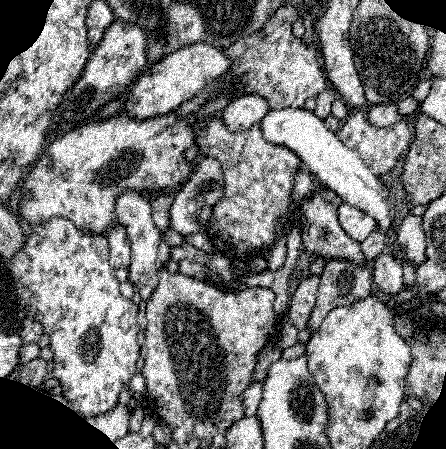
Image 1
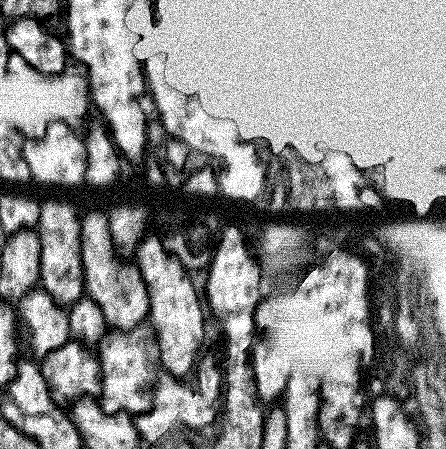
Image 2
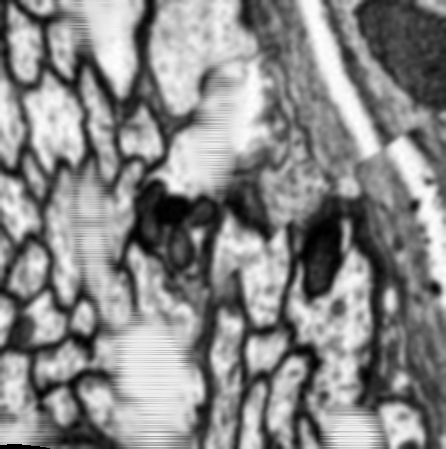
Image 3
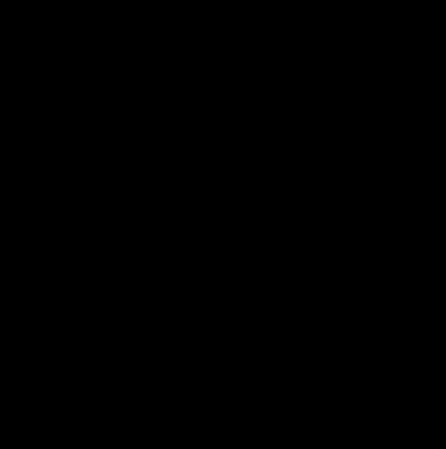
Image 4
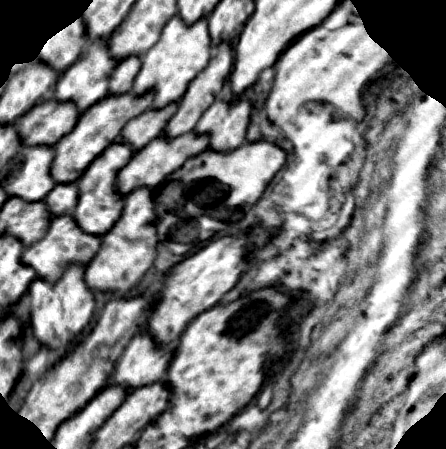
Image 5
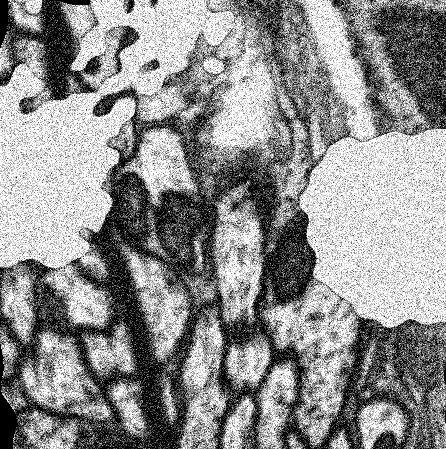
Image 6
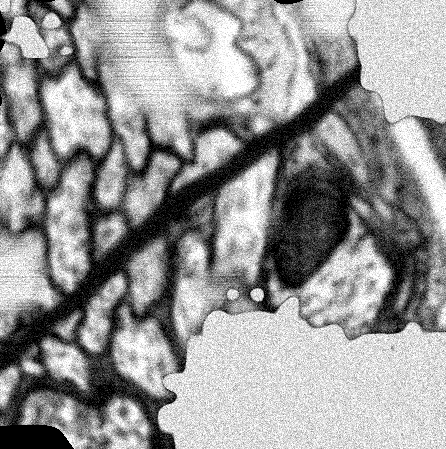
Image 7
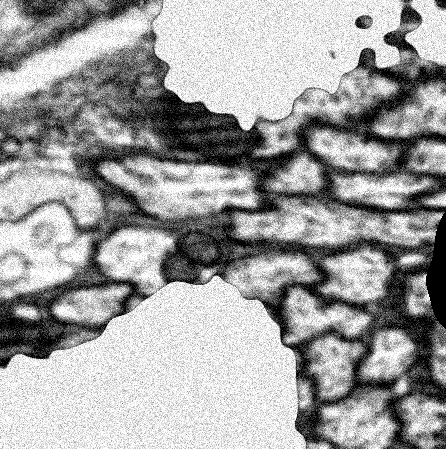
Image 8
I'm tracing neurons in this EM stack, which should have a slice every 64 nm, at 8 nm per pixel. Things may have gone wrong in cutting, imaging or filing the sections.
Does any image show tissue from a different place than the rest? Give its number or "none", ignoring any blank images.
1

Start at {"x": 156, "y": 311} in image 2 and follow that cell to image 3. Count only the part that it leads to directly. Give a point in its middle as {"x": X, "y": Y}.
{"x": 158, "y": 306}

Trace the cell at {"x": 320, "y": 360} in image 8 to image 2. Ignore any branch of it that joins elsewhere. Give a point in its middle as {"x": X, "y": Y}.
{"x": 70, "y": 373}

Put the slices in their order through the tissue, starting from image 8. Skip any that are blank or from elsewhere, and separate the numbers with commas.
8, 7, 6, 3, 5, 2

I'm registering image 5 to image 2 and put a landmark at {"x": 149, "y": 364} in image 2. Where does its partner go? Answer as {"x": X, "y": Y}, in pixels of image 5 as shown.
{"x": 75, "y": 264}

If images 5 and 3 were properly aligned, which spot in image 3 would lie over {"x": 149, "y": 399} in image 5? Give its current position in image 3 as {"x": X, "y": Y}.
{"x": 286, "y": 380}

